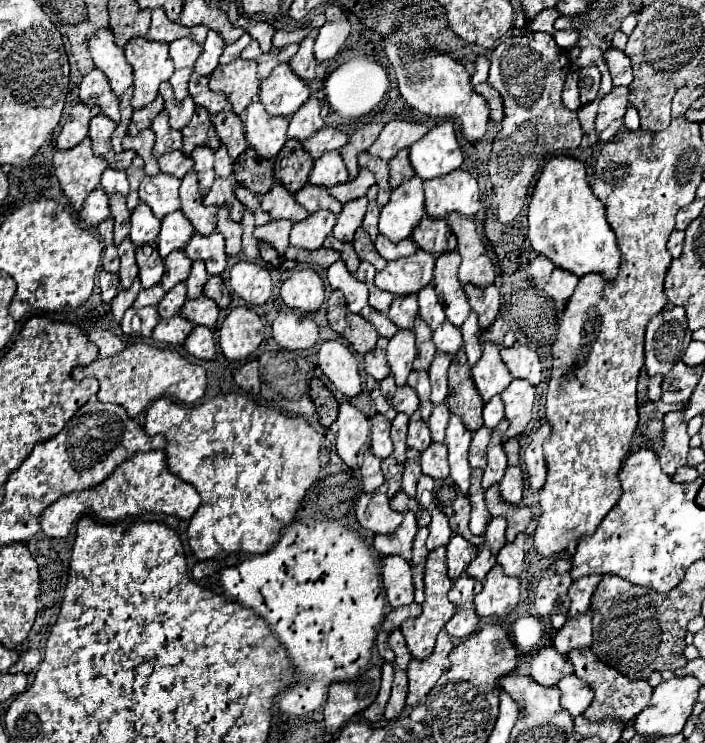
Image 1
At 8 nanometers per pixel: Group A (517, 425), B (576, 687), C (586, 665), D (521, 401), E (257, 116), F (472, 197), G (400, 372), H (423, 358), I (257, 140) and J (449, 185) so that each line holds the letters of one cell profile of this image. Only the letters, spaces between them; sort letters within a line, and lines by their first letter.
A D
B
C
E I
F J
G
H

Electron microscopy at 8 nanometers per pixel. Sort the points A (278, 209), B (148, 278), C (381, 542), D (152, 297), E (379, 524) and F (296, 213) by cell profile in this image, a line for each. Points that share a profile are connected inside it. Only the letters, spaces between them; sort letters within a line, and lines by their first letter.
A F
B
C
D
E

